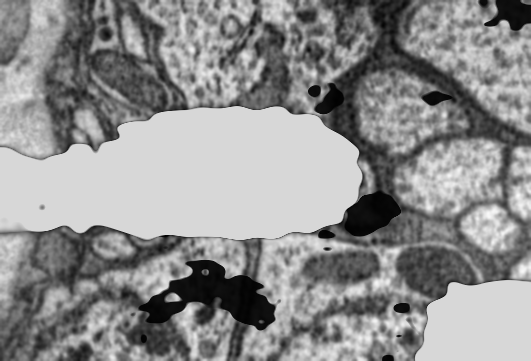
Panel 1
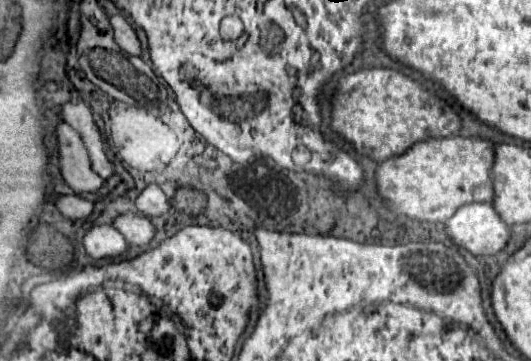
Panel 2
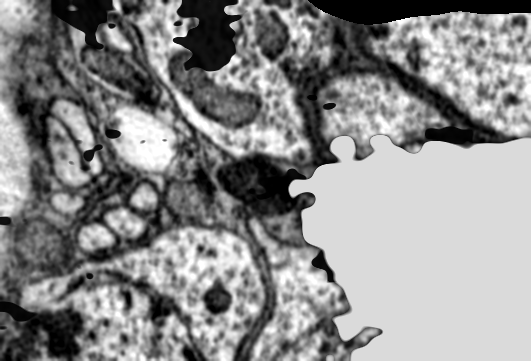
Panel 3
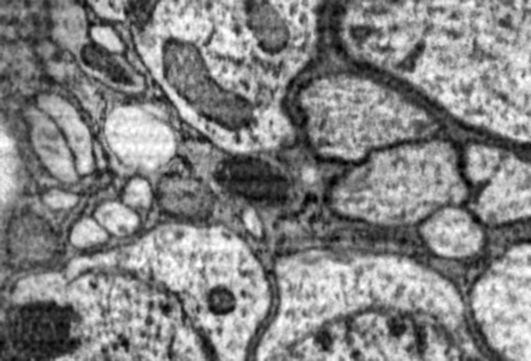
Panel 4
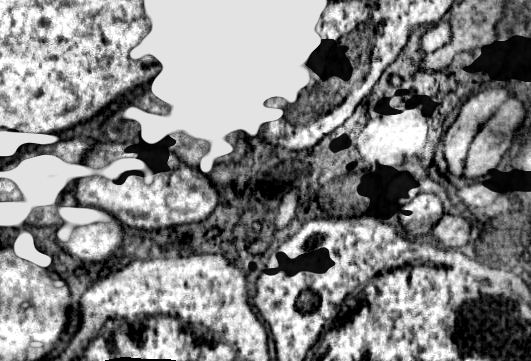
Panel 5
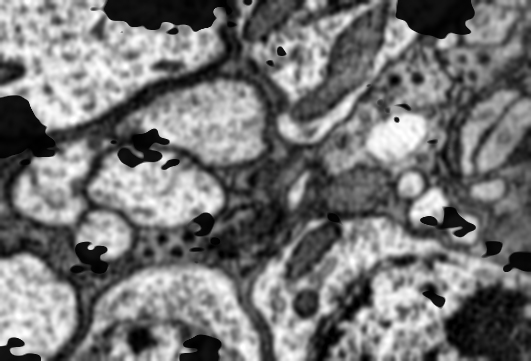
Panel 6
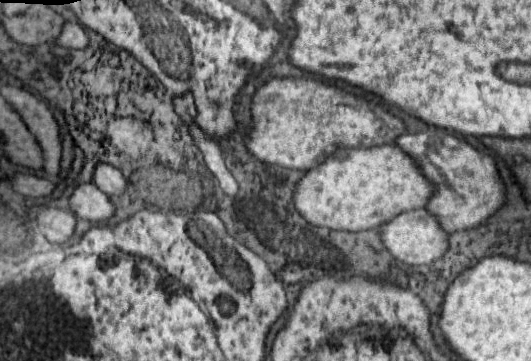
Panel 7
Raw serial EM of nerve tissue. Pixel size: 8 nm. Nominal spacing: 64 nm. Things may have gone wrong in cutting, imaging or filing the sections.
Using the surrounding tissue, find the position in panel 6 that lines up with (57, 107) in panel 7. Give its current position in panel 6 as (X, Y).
(473, 107)

